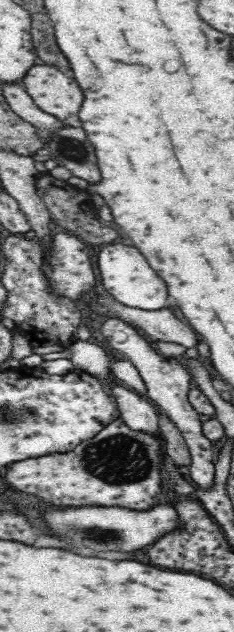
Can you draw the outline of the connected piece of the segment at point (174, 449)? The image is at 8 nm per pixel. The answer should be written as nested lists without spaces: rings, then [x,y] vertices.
[[[155,404],[155,410],[158,414],[164,453],[167,453],[173,459],[173,463],[177,465],[177,468],[179,466],[189,466],[191,455],[181,431],[157,404]]]

